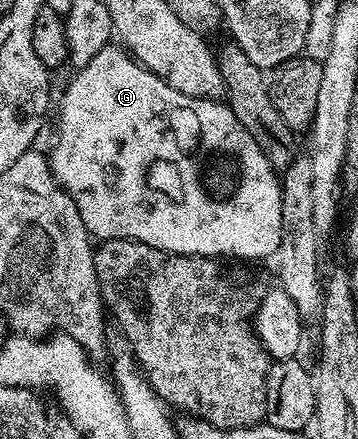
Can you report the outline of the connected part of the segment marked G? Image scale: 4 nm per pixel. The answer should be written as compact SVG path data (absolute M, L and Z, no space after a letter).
M121 45L99 49L99 53L95 53L95 57L91 57L91 61L87 61L87 65L76 74L65 87L65 95L73 99L73 103L63 104L57 115L57 144L53 152L48 152L47 158L53 176L75 201L75 209L79 209L79 217L83 217L83 225L94 240L145 239L145 243L157 243L157 247L169 247L169 251L229 251L229 255L254 255L258 261L278 254L282 180L267 161L263 149L259 149L259 141L255 141L255 137L243 129L239 117L235 117L230 107L216 99L196 99L187 97L187 93L179 93L179 89L171 89L171 85L142 67Z

